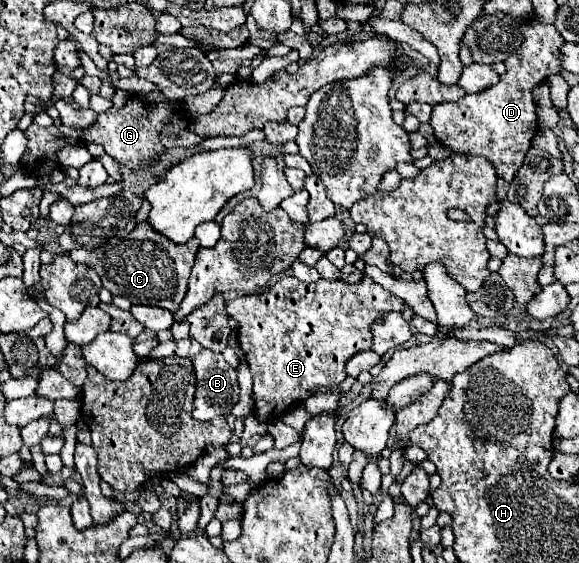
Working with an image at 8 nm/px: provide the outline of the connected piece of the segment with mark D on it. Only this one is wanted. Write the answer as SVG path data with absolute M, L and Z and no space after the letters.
M524 22L522 32L526 36L524 44L516 54L506 60L506 72L500 82L488 90L468 94L458 102L444 102L432 106L430 126L434 128L436 140L450 148L452 152L482 154L490 158L502 180L512 182L514 174L520 170L526 152L532 148L532 138L538 130L536 124L536 104L532 98L532 88L542 84L548 76L558 74L558 46L562 46L562 36L550 24Z

